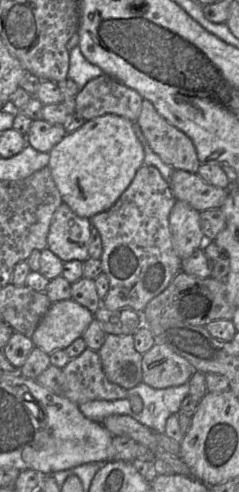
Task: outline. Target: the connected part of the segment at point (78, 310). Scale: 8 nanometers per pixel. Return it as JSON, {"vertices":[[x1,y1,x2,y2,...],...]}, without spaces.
{"vertices":[[73,299,58,301,51,304,30,339,47,354,64,350,82,337,93,319,94,315]]}

